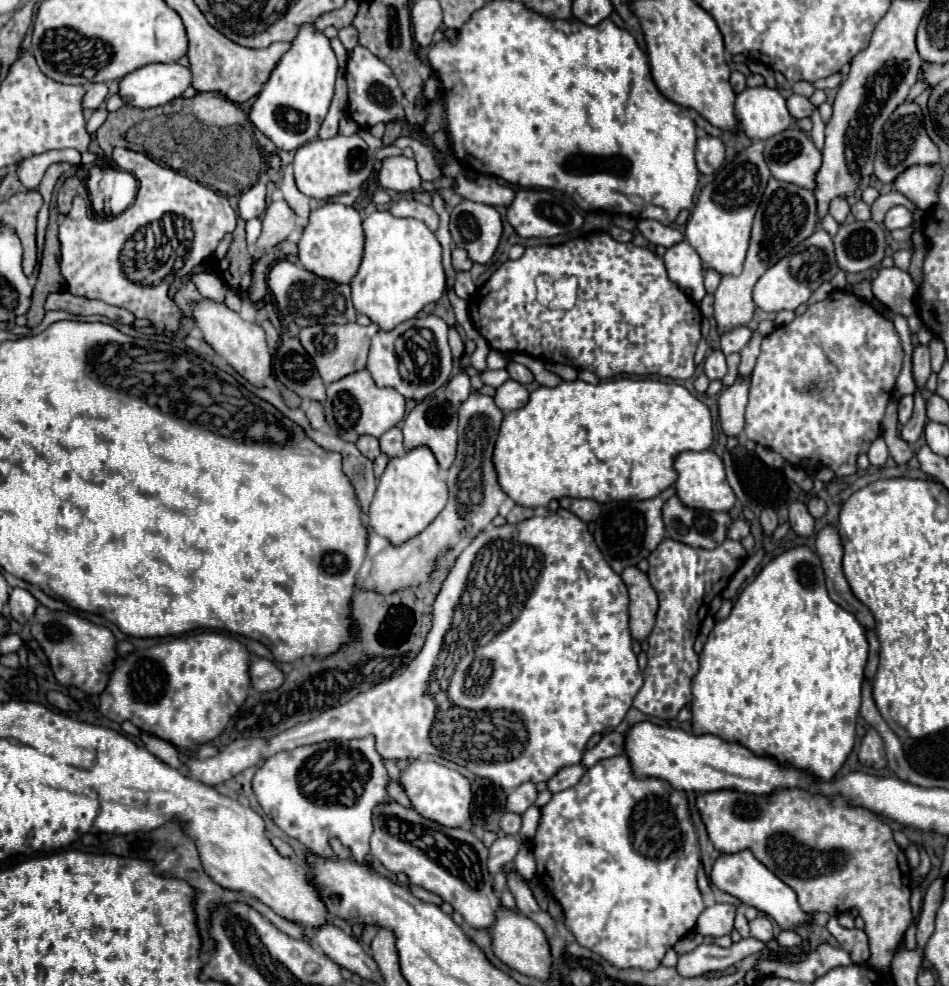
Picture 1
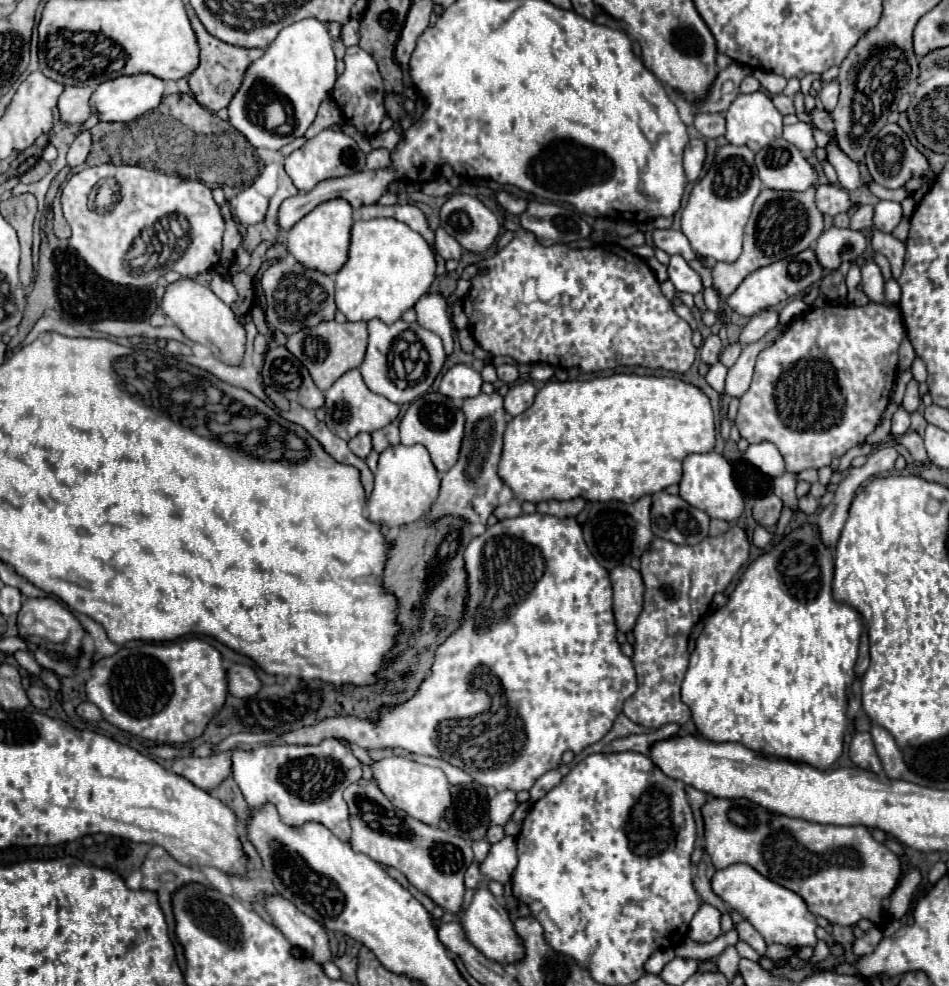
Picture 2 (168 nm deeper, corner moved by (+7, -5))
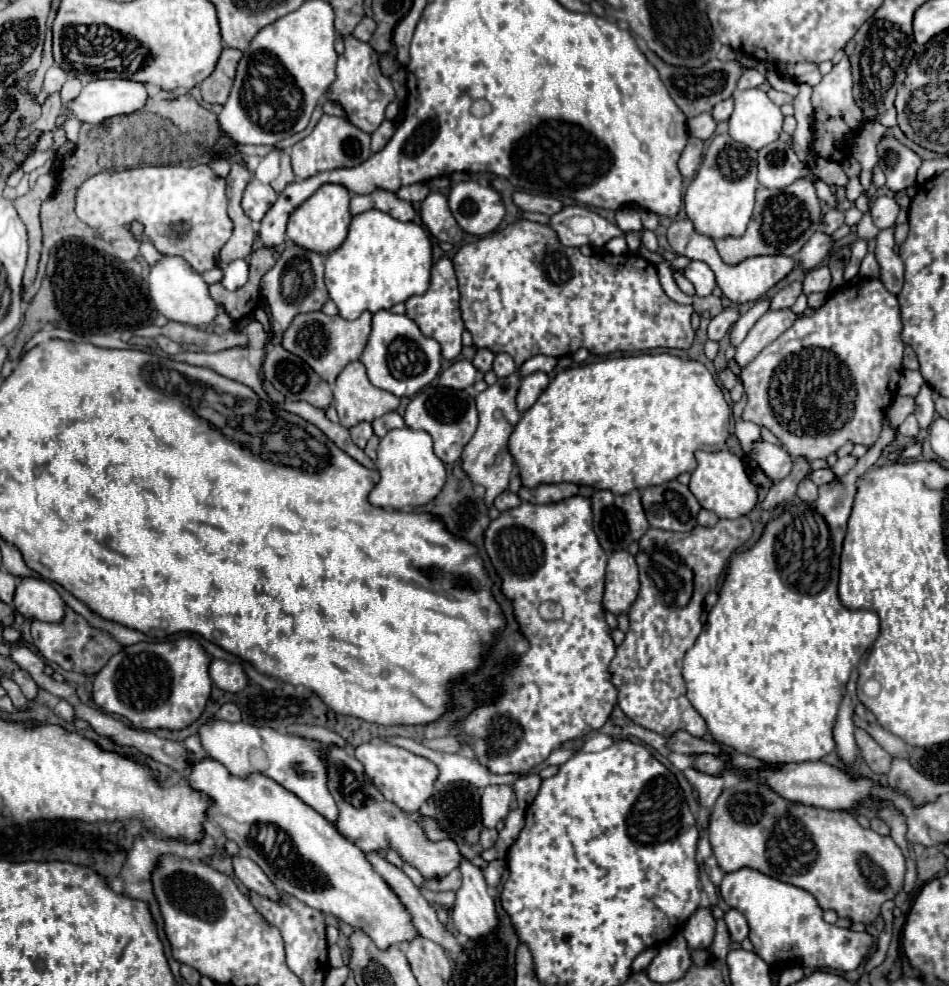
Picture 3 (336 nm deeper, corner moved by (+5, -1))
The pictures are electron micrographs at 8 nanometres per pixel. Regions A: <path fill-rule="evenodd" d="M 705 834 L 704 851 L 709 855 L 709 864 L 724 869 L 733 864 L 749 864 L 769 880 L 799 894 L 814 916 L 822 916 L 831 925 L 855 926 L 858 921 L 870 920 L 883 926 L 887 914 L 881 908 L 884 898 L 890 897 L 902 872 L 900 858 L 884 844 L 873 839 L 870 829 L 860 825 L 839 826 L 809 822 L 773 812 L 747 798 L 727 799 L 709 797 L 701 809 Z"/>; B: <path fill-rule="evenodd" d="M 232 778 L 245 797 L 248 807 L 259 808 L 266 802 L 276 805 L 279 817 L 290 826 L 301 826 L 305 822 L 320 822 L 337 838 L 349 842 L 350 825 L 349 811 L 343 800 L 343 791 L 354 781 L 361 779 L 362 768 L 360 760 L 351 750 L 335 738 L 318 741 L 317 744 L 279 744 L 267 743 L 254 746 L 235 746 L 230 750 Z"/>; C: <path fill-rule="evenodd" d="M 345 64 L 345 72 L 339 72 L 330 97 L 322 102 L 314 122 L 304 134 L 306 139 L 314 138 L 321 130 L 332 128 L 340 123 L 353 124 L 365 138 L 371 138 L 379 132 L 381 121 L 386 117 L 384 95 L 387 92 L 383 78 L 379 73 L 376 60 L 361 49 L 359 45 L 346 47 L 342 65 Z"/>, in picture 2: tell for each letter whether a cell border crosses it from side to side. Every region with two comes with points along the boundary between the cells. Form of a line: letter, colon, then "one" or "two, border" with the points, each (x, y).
A: one
B: one
C: two, border (331, 96), (338, 108), (344, 120)

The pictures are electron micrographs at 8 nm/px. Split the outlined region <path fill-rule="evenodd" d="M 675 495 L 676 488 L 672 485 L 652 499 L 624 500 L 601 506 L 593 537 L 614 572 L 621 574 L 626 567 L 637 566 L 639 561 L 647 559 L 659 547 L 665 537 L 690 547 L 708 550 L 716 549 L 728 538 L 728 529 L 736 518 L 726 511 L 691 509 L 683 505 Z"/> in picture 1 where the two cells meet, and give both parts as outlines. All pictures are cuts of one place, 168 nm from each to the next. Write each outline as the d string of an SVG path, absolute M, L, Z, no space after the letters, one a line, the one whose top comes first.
M674 485L662 491L658 496L646 500L624 500L610 502L601 506L601 514L597 519L593 533L596 544L606 558L609 567L617 574L626 567L637 566L639 561L647 557L659 547L666 537L663 520L663 507L668 499L676 495Z
M672 496L663 507L663 520L667 538L690 547L712 550L728 538L728 529L736 518L726 511L691 509Z

